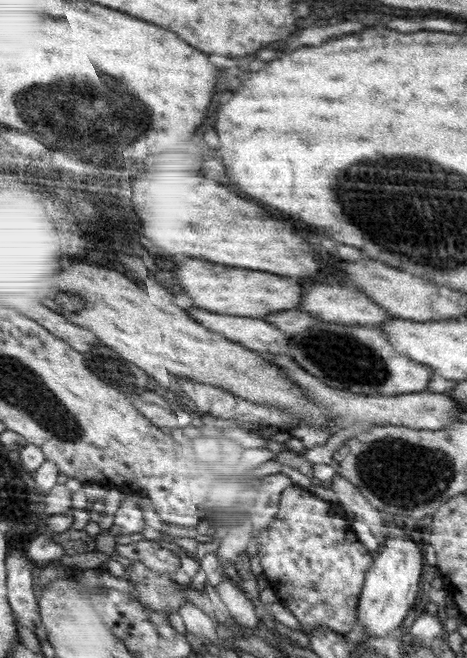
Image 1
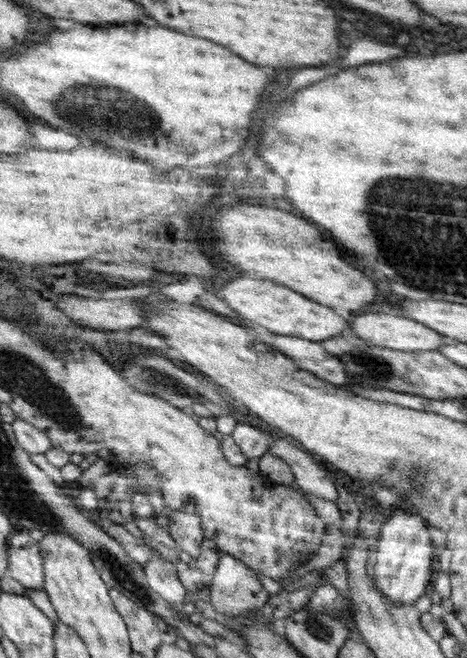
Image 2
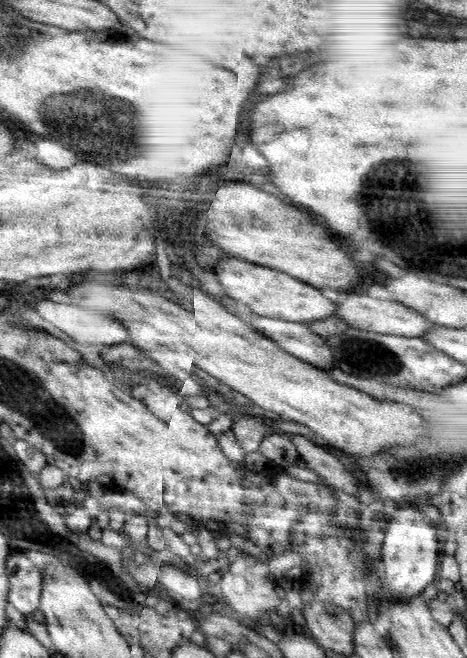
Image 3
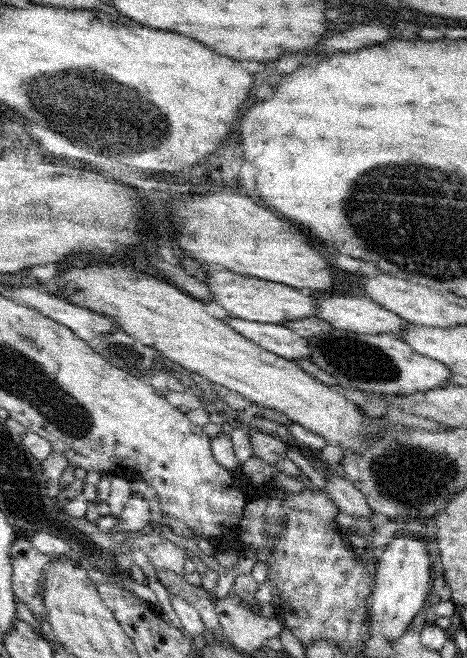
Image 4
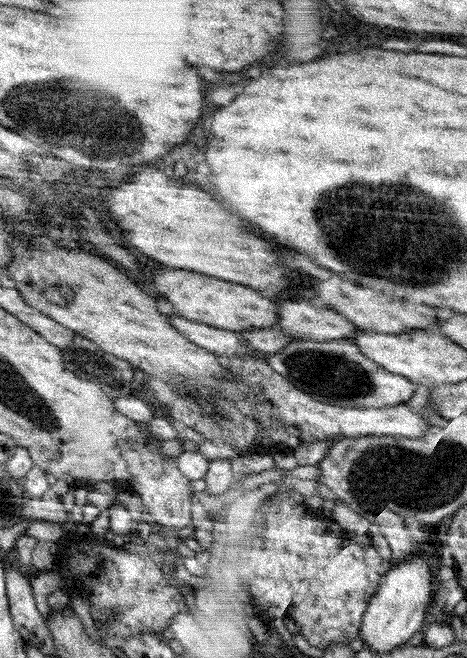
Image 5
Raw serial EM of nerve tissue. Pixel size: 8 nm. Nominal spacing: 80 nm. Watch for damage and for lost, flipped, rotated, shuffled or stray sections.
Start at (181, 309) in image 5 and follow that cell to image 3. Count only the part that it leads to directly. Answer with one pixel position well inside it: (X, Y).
(272, 294)

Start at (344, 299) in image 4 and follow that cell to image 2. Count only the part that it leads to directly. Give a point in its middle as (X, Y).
(399, 334)

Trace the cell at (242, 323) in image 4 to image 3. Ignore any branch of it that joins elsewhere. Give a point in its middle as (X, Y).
(294, 337)

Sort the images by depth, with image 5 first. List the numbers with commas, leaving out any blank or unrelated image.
5, 1, 4, 3, 2

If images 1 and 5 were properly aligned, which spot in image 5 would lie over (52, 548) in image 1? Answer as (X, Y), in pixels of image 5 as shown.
(49, 555)

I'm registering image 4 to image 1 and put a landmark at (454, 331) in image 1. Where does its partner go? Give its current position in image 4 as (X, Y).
(450, 331)

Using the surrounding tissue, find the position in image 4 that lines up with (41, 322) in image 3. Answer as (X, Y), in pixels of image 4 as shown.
(41, 312)

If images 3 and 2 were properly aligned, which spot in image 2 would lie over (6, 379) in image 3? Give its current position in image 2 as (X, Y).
(8, 366)

